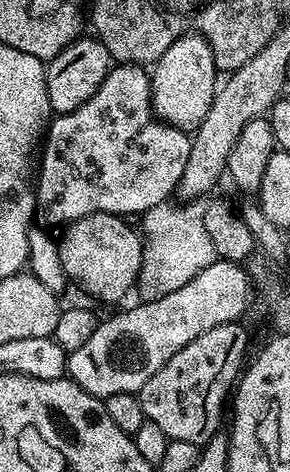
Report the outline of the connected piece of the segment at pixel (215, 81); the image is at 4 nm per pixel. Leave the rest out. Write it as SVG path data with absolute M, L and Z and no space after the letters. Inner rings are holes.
M196 32L175 40L175 44L171 44L171 48L167 48L167 52L153 63L151 85L152 113L167 126L186 132L196 130L199 124L203 124L203 116L207 116L207 108L211 108L219 85L219 71L209 41Z

